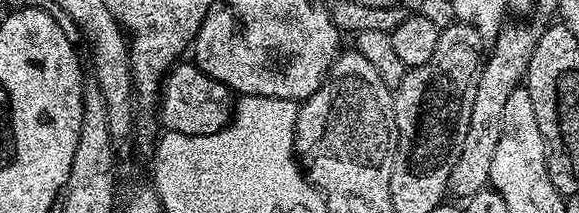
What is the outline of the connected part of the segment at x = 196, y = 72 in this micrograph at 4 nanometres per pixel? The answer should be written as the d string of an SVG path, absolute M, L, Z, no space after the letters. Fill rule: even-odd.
M177 63L168 70L158 97L160 121L165 130L182 135L210 135L222 131L232 120L234 93L227 84L206 75L195 63Z

